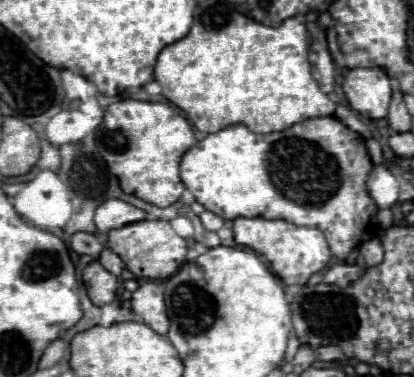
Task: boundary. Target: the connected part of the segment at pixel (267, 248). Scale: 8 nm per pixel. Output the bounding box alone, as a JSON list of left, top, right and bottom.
[234,217,332,285]

